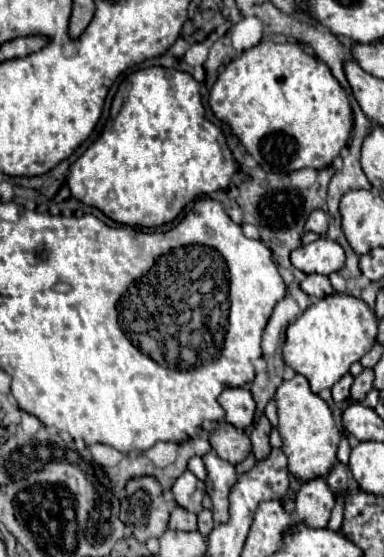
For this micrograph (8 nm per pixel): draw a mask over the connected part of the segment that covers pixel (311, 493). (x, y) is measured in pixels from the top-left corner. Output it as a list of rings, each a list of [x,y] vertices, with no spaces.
[[[314,477],[302,483],[296,493],[296,511],[294,517],[312,527],[326,527],[330,511],[334,507],[334,493],[330,491],[324,477]]]

